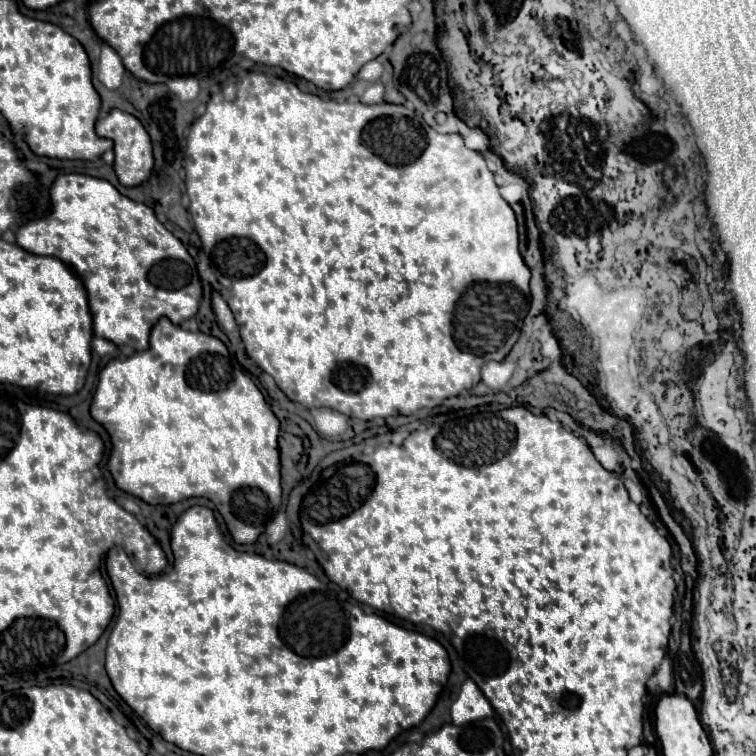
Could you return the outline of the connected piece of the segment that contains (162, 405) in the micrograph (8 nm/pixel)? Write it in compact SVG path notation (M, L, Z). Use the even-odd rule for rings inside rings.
M161 318L151 332L151 346L147 350L137 352L137 354L133 354L125 360L115 358L103 368L103 372L99 376L97 392L93 396L91 416L99 424L103 424L111 434L113 456L109 460L109 470L115 478L115 484L121 490L135 494L149 504L173 504L191 498L191 496L205 496L217 506L217 510L221 512L221 516L227 522L227 528L229 528L233 540L239 542L239 544L255 542L263 534L265 524L281 508L281 462L279 462L279 430L281 430L281 424L279 424L279 418L267 406L265 396L261 394L261 390L253 382L253 378L237 362L233 362L227 346L215 336L207 336L203 332L189 332L189 330L183 330L181 326L171 324L169 318Z

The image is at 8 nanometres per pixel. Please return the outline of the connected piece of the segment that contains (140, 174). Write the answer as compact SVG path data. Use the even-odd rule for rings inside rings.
M111 110L105 118L97 120L97 134L115 142L115 174L121 184L137 186L145 182L153 170L153 144L151 138L141 124L141 120L125 110Z

